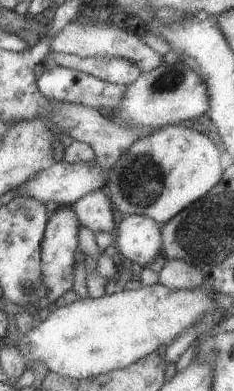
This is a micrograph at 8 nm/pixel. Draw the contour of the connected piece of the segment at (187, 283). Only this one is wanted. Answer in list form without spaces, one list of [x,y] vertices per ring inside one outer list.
[[[166,258],[163,268],[158,273],[160,284],[170,289],[192,289],[202,285],[204,273],[182,259]]]

